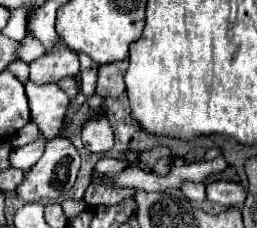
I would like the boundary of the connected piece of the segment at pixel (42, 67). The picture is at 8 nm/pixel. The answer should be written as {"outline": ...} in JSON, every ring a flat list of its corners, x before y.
{"outline":[[60,39,54,43,52,49,46,49,42,57,30,63,30,79,36,83,50,83,60,81,62,77,76,77,80,73,80,59,78,53,70,51,66,43]]}

